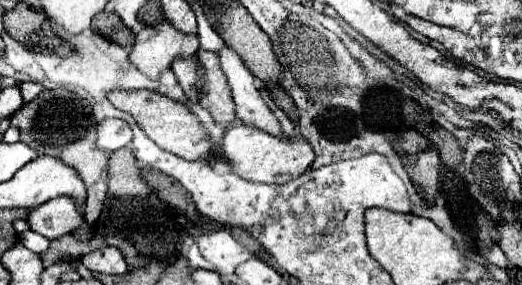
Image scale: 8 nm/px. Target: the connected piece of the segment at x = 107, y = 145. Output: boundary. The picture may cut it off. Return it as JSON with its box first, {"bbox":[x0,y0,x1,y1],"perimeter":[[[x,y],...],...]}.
{"bbox":[97,119,133,153],"perimeter":[[[103,119],[97,125],[97,147],[105,153],[113,153],[129,145],[133,133],[129,125],[121,119]]]}

